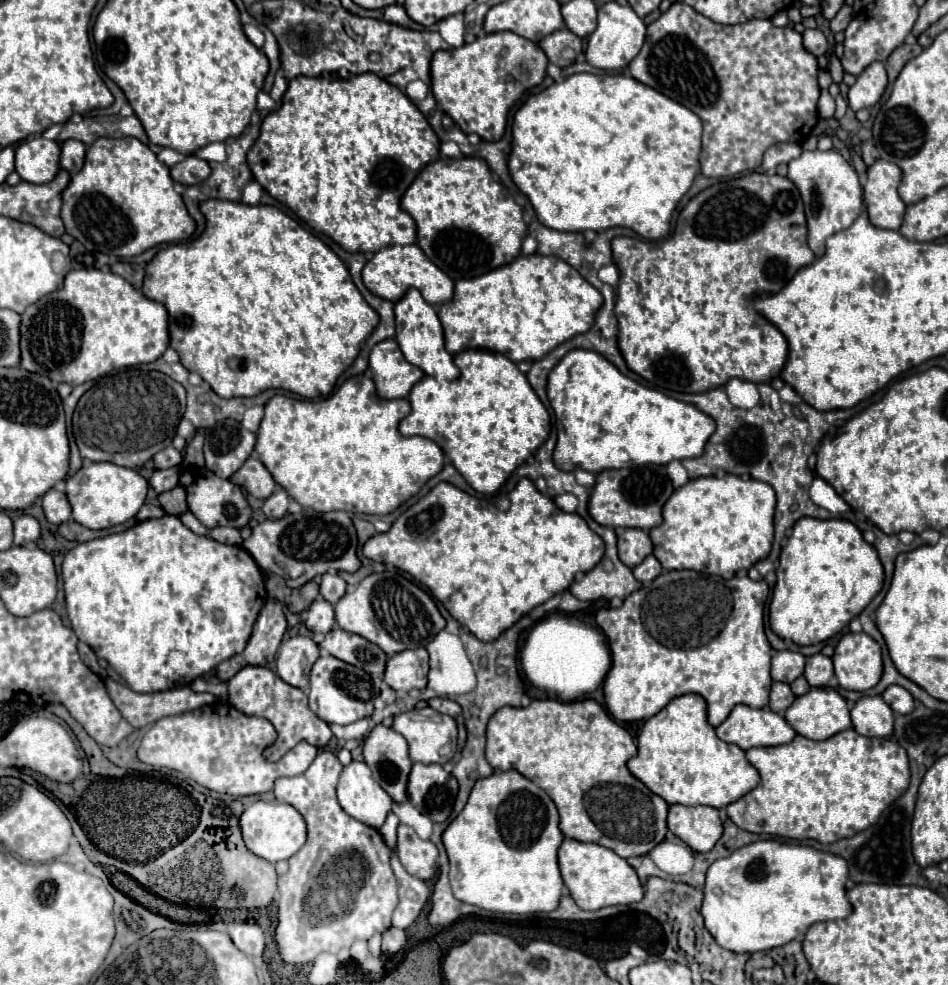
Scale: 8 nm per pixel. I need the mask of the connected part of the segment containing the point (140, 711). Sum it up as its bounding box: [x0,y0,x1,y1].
[106,678,217,728]

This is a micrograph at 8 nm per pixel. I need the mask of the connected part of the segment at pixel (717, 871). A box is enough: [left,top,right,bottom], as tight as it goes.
[702,840,852,952]

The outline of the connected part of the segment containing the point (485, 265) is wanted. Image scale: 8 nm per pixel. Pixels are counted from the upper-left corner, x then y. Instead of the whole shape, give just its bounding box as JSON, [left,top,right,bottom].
[400,158,526,280]

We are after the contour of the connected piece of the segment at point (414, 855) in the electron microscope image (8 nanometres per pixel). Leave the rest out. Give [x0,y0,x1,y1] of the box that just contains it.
[398,826,438,880]

